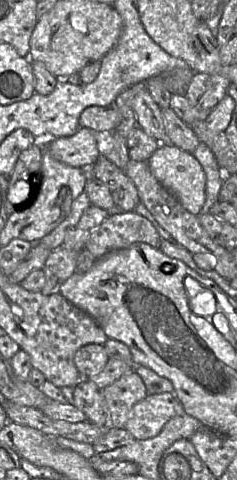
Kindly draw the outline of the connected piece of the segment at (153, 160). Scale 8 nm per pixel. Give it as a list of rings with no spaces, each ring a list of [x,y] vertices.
[[[161,144],[147,162],[158,182],[174,194],[186,210],[199,216],[206,200],[206,176],[194,155],[177,146]]]

